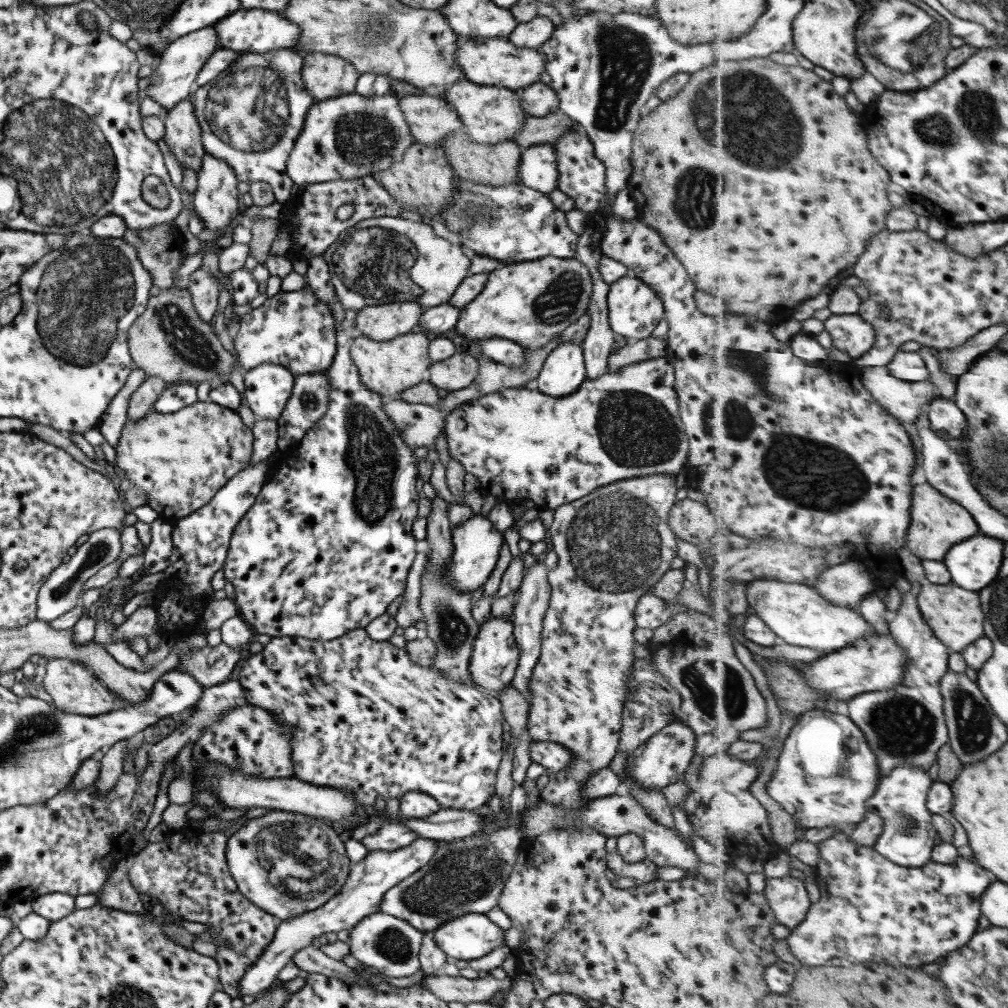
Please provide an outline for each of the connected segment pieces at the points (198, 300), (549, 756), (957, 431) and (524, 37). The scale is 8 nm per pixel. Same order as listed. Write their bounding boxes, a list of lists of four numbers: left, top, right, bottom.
[[185,266,219,323],[527,741,574,775],[928,399,968,440],[507,14,554,49]]

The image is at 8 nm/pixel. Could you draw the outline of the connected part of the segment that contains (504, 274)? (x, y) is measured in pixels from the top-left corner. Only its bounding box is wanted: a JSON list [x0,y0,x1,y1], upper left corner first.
[452,257,591,351]

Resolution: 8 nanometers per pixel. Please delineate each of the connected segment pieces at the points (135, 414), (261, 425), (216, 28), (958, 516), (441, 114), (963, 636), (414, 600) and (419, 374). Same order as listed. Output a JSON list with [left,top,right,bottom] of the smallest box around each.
[[126,377,165,422],[249,418,277,467],[212,9,299,53],[906,482,979,560],[397,95,463,146],[917,582,986,653],[394,551,427,631],[349,329,431,399]]

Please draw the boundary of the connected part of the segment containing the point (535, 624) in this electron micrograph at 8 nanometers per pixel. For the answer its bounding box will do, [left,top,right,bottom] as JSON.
[510,561,549,699]

